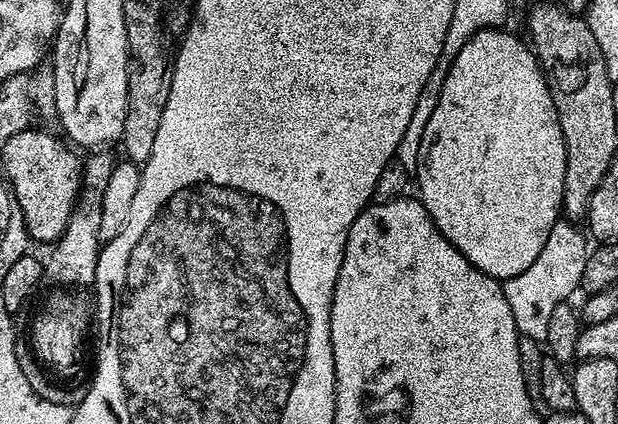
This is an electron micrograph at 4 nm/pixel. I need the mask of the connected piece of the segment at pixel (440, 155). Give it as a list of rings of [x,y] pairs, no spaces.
[[[485,28],[484,31],[478,32],[471,38],[469,42],[460,50],[460,54],[456,54],[456,58],[450,61],[450,69],[446,72],[446,77],[442,83],[442,89],[438,95],[436,102],[436,110],[432,110],[432,118],[428,118],[428,126],[424,126],[424,138],[420,138],[420,158],[418,159],[418,170],[416,173],[416,184],[418,180],[417,199],[421,200],[424,210],[428,210],[428,214],[432,218],[432,222],[440,230],[440,234],[444,234],[444,238],[448,242],[452,242],[452,246],[456,246],[456,250],[460,250],[460,254],[464,254],[464,258],[468,258],[468,262],[473,268],[478,268],[484,274],[488,274],[499,282],[505,282],[508,278],[512,278],[516,274],[524,274],[524,270],[528,270],[528,266],[532,266],[532,262],[536,262],[540,250],[544,250],[544,242],[548,242],[548,234],[552,230],[552,226],[560,219],[562,212],[562,195],[564,194],[564,162],[566,161],[566,151],[564,150],[564,138],[560,130],[560,118],[556,114],[556,106],[552,102],[552,94],[550,88],[546,84],[546,75],[542,72],[542,67],[538,64],[538,58],[534,55],[529,43],[525,39],[517,40],[512,33],[506,32],[502,28]]]

